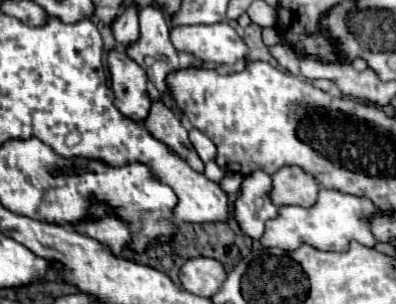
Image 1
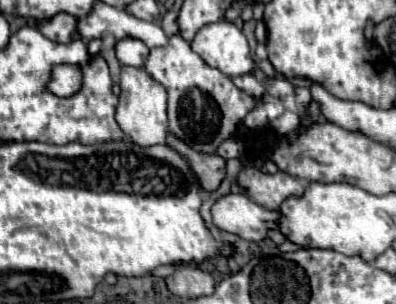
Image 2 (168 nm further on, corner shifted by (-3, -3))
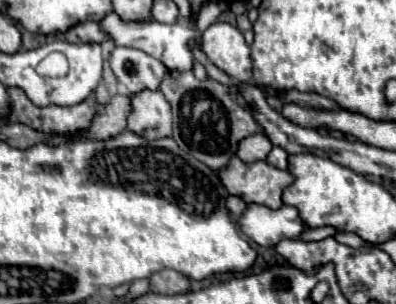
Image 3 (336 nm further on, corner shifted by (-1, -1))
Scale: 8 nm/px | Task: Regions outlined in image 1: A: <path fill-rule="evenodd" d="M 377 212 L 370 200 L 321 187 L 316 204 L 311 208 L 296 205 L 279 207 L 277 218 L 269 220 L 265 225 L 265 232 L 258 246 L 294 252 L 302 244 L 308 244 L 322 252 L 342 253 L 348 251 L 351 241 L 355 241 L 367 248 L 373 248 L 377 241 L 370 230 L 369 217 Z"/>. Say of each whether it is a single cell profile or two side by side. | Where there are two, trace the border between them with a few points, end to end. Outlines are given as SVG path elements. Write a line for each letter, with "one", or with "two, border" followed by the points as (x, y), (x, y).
A: one

